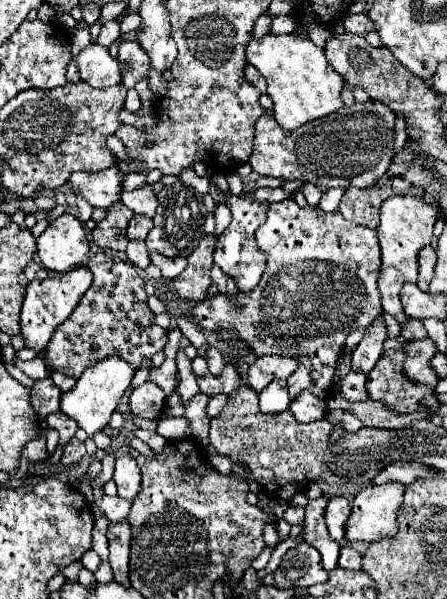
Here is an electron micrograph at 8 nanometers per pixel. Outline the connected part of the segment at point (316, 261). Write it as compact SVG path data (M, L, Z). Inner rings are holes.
M293 199L271 203L265 223L255 233L261 253L267 257L267 269L261 283L253 289L253 295L237 295L237 301L217 293L211 299L201 303L187 303L175 295L165 295L163 303L171 315L191 315L197 325L205 329L229 329L233 337L243 339L257 355L277 353L277 355L297 355L301 357L301 367L287 379L289 395L299 395L303 389L309 389L317 397L329 397L331 377L335 363L341 357L343 343L351 329L369 325L381 309L381 293L377 289L381 251L377 247L375 231L361 227L353 221L347 221L339 211L323 211L313 205L297 205Z

